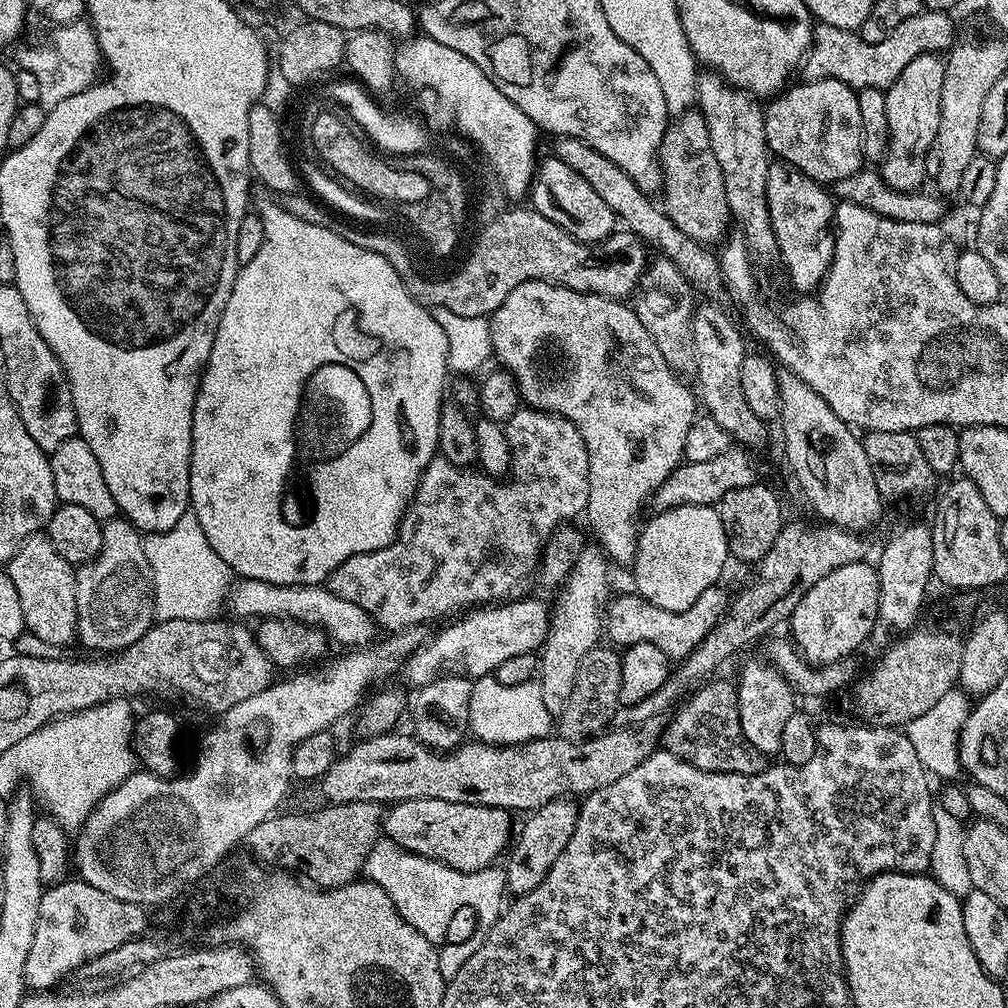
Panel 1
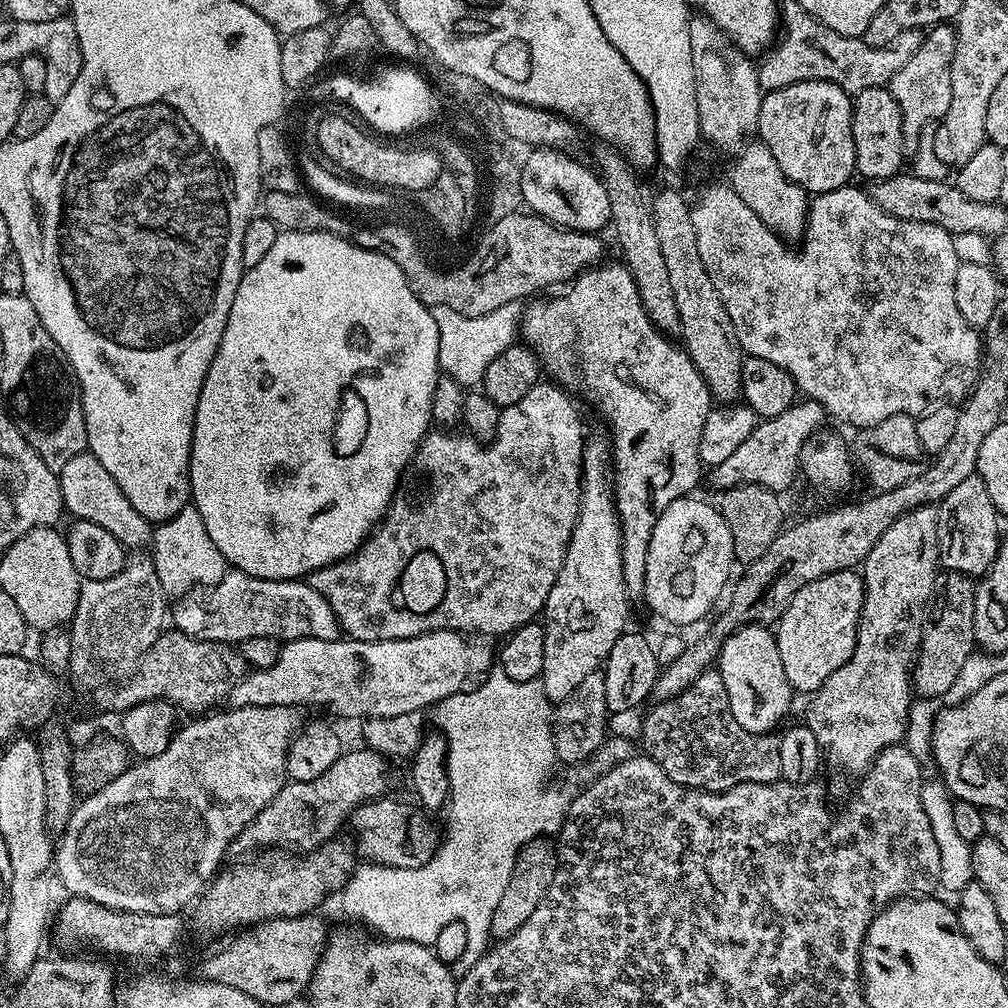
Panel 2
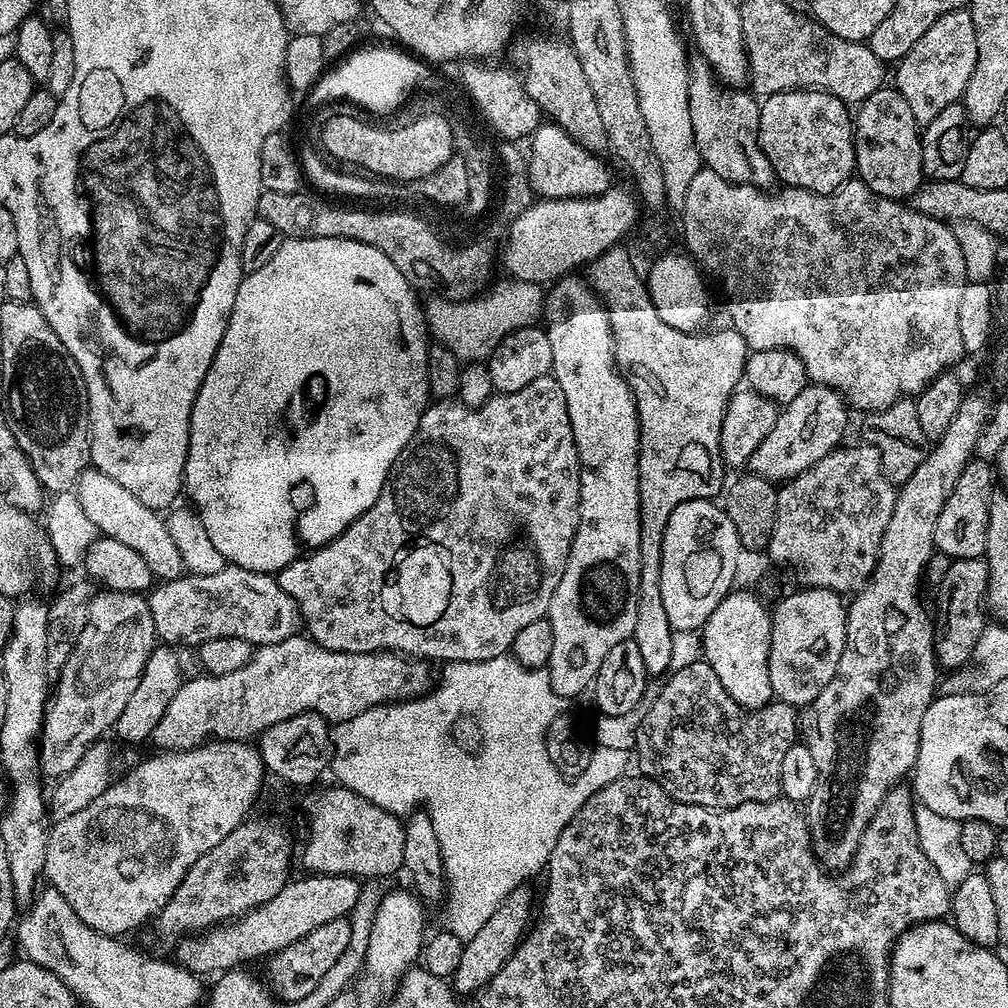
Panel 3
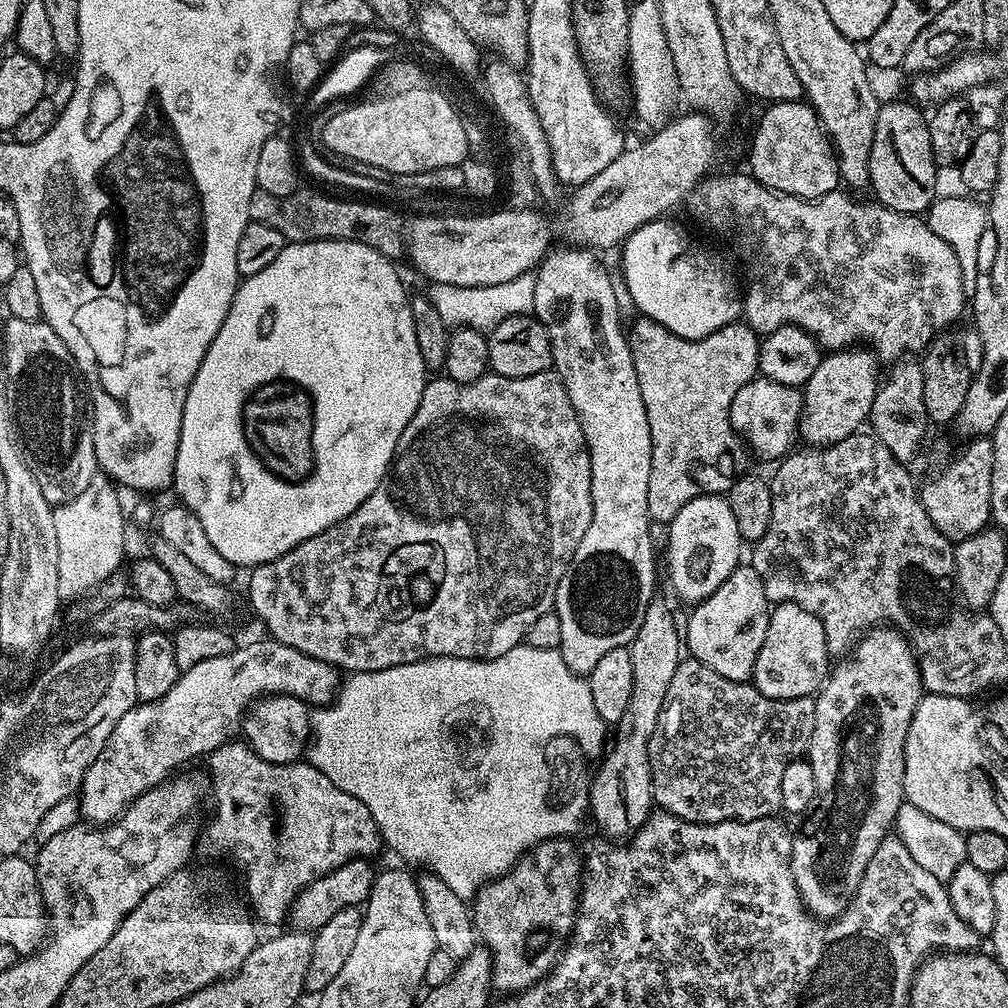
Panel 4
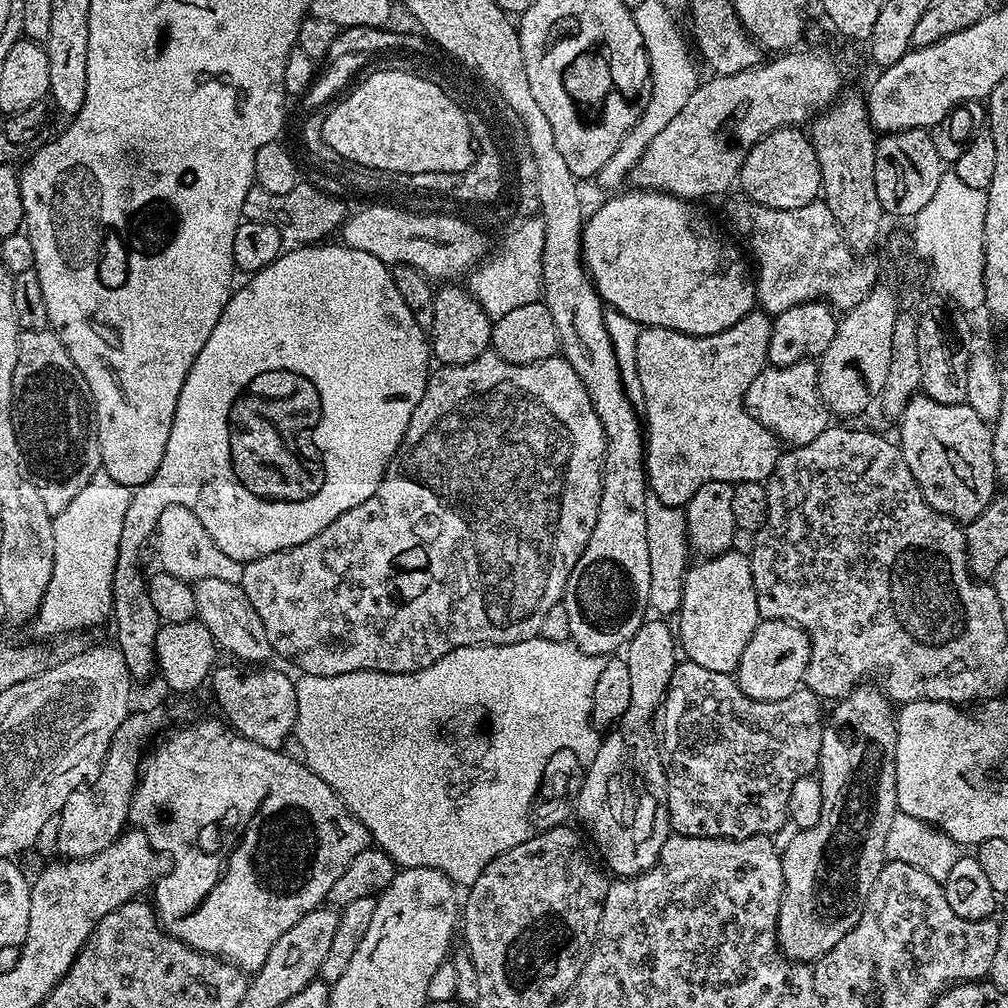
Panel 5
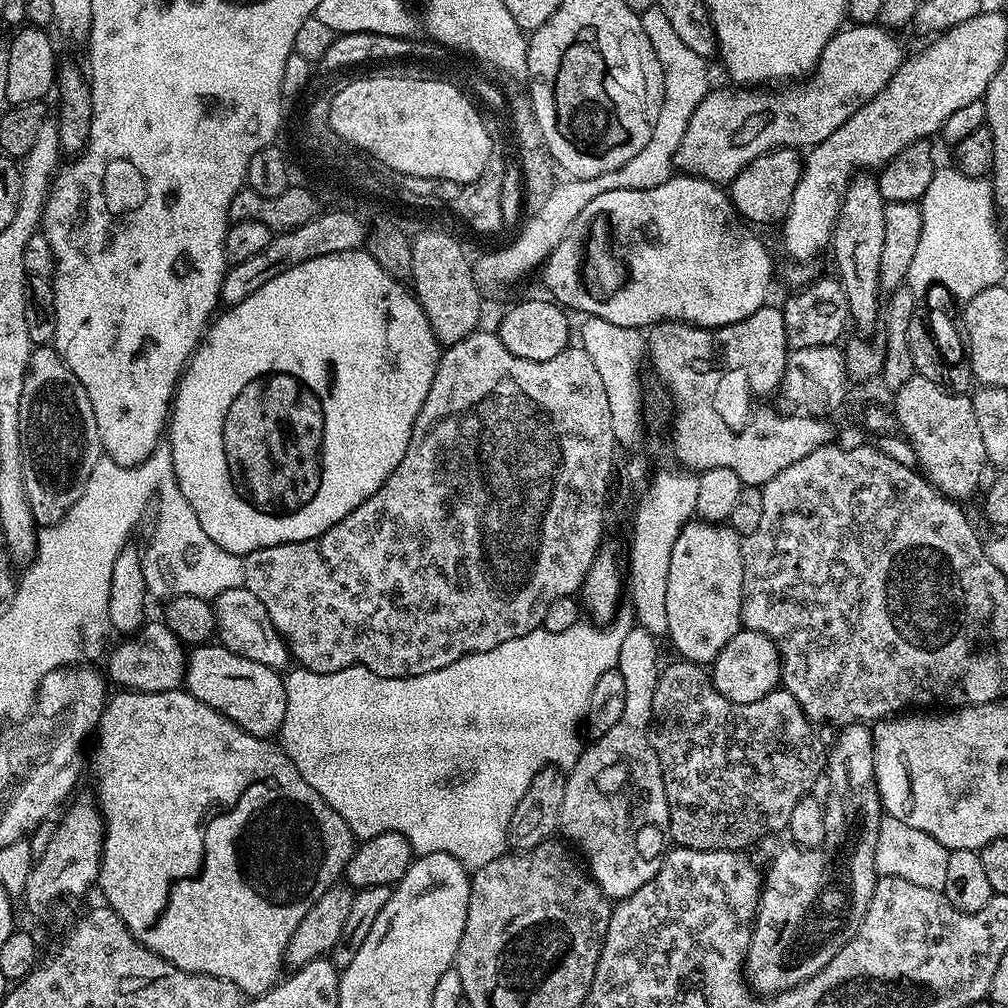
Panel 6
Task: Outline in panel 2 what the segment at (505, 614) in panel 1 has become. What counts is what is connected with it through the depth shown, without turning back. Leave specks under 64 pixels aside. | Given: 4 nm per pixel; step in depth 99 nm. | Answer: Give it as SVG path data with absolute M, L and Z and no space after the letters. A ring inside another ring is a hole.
M446 629L401 640L290 640L281 647L274 666L249 671L232 687L230 704L233 708L286 706L297 710L303 709L303 704L313 704L316 708L329 708L336 716L345 716L348 720L359 722L389 720L411 712L423 713L424 708L431 709L447 696L461 691L471 676L483 677L493 667L494 652L479 642L484 643L469 638L465 633Z

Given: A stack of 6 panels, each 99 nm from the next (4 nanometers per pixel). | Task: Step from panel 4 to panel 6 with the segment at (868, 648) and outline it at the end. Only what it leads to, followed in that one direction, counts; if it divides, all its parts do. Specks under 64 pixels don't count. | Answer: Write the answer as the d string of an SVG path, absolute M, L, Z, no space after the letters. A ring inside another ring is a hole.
M867 723L849 724L843 729L844 732L836 740L836 745L831 745L830 751L826 756L826 784L828 780L828 800L826 799L826 807L824 810L824 821L826 822L826 834L824 841L818 848L801 848L799 846L787 846L772 860L768 872L766 868L766 879L762 884L760 894L760 905L756 911L756 918L752 925L752 937L750 938L750 946L748 947L748 955L746 957L746 979L753 989L760 994L775 994L777 992L785 992L794 986L798 986L802 982L806 982L810 978L814 978L814 974L818 974L818 970L822 970L831 960L838 954L838 950L842 950L842 946L846 946L846 942L850 942L856 936L856 932L860 929L860 925L864 923L864 915L870 906L870 898L876 889L878 873L874 866L874 850L878 844L878 830L880 829L880 821L882 819L882 809L880 807L880 795L878 794L878 786L876 785L876 771L874 770L874 750L872 749L872 728Z

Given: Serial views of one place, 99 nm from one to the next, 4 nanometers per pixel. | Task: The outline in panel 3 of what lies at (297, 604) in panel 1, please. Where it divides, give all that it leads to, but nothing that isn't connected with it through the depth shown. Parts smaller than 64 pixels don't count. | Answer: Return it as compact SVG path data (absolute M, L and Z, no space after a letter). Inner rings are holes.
M226 566L218 574L185 574L177 580L157 583L146 599L156 635L168 646L199 646L214 638L245 640L250 645L263 646L282 642L302 628L299 606L280 587L275 575L235 566Z

